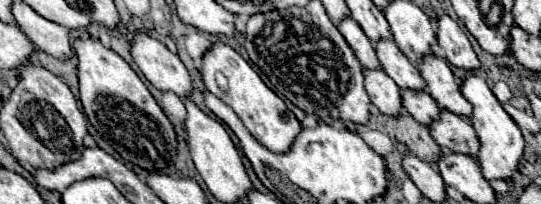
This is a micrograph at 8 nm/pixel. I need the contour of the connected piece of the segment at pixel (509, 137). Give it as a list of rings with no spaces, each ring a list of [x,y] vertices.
[[[470,75],[464,83],[462,83],[462,95],[474,105],[474,113],[470,117],[472,127],[478,133],[480,139],[480,155],[478,155],[478,163],[482,167],[482,173],[486,179],[510,179],[514,175],[514,171],[520,165],[520,159],[524,155],[524,137],[518,129],[518,125],[512,121],[512,117],[504,111],[504,107],[498,103],[496,95],[490,91],[490,87],[486,85],[484,79]]]

